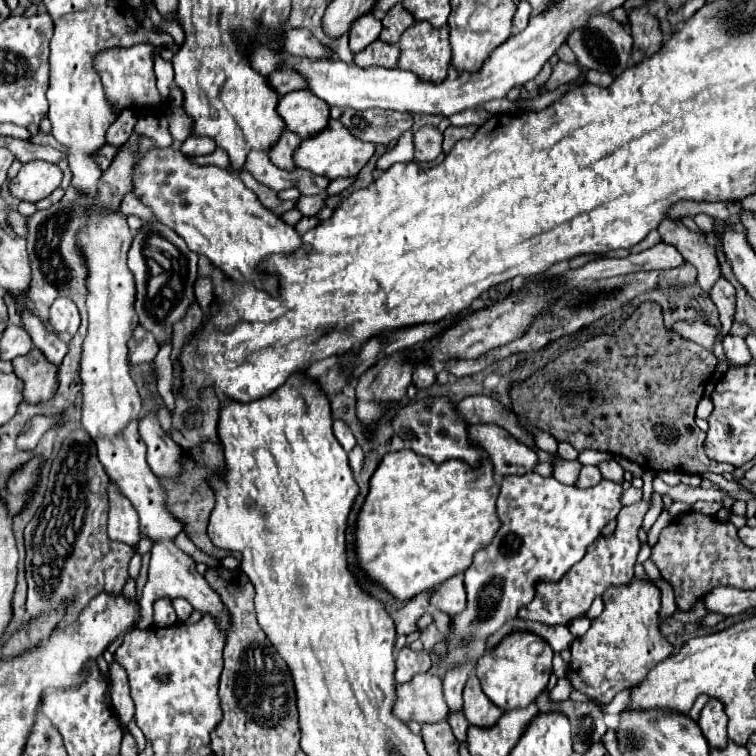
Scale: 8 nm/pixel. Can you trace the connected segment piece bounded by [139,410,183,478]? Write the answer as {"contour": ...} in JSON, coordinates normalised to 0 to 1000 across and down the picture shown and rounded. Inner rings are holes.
{"contour":[[[200,542],[194,550],[187,553],[184,574],[194,590],[194,611],[205,630],[221,632],[234,630],[239,624],[237,606],[242,593],[226,582],[226,577],[210,563],[208,545]]]}

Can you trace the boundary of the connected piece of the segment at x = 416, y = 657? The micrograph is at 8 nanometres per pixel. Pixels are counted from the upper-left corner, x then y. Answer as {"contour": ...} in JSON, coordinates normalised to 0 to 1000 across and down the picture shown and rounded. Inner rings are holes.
{"contour":[[[533,854],[525,865],[525,886],[522,886],[522,899],[525,902],[538,902],[544,894],[554,889],[565,889],[570,881],[570,870],[562,860],[546,862],[538,854]]]}

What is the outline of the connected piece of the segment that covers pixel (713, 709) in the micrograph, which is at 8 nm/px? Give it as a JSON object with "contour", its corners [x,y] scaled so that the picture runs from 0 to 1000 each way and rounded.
{"contour":[[[940,926],[933,931],[925,947],[925,960],[930,966],[930,974],[935,976],[938,987],[943,989],[956,989],[962,984],[962,947],[959,947],[959,934],[954,926]]]}

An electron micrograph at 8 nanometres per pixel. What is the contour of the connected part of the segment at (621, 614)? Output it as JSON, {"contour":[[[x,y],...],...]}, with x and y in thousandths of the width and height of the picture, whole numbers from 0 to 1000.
{"contour":[[[837,765],[837,772],[827,772],[827,778],[806,778],[806,783],[800,783],[795,791],[800,799],[795,815],[782,820],[782,831],[755,852],[755,881],[750,886],[750,897],[761,913],[779,918],[795,931],[806,931],[816,915],[843,907],[861,884],[888,868],[890,854],[872,836],[869,812],[874,802],[874,780],[861,767]]]}

